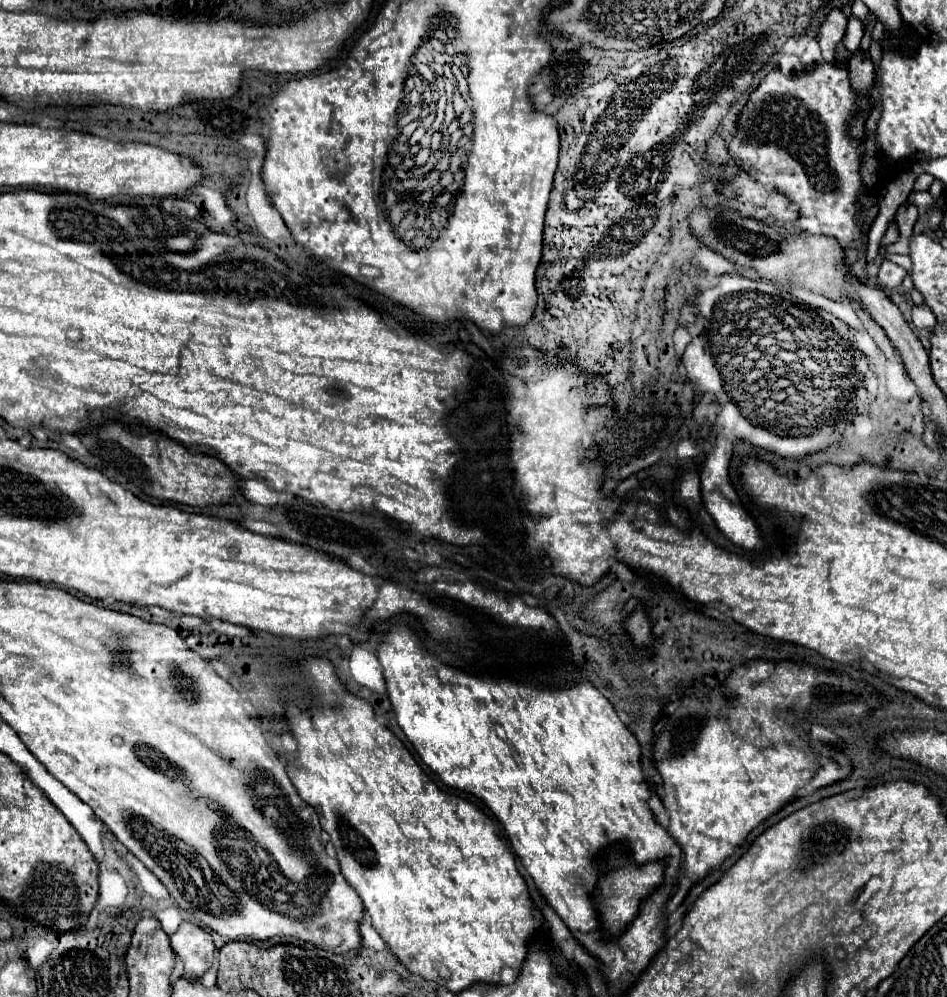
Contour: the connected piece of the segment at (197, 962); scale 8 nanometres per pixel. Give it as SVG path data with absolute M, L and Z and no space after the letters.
M181 923L179 931L171 937L171 947L175 955L181 957L183 977L189 981L199 981L205 971L213 965L213 939L207 931L193 923Z

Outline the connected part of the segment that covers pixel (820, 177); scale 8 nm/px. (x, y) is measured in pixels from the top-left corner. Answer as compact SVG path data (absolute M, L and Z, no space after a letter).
M825 63L815 65L805 73L793 73L791 77L785 77L781 71L771 71L743 105L739 129L729 145L729 153L743 171L763 185L775 185L779 193L799 205L803 217L815 215L821 223L823 235L837 239L843 249L855 247L863 239L857 217L857 197L865 187L859 173L865 143L847 135L847 121L857 115L855 99L857 93L851 89L847 69Z

